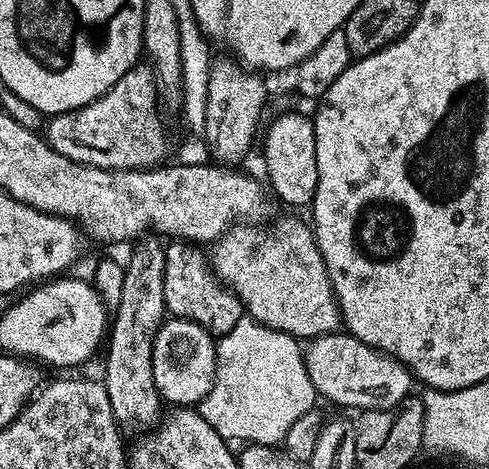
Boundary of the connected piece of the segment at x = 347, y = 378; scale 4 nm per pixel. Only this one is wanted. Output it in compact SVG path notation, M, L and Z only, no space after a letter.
M352 334L320 335L305 348L304 354L317 394L342 407L358 407L362 411L388 409L411 394L410 370L400 360L377 351Z

